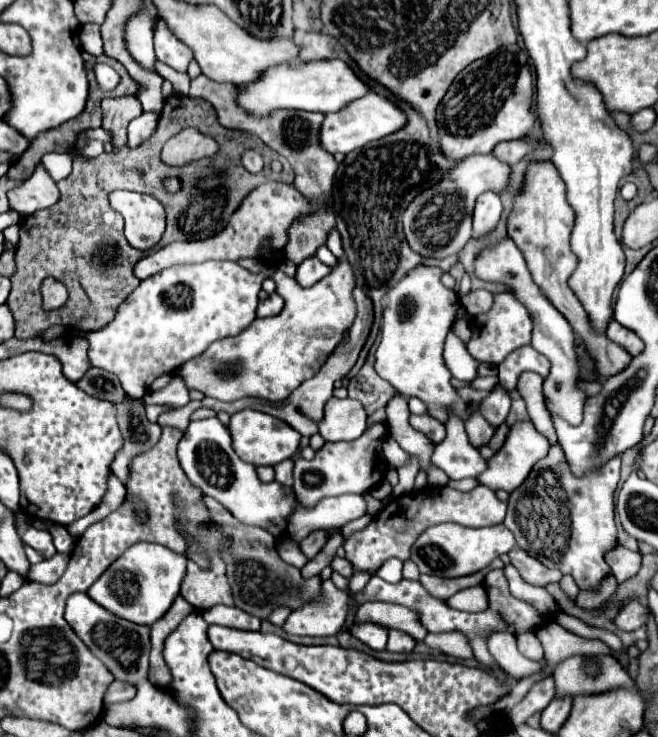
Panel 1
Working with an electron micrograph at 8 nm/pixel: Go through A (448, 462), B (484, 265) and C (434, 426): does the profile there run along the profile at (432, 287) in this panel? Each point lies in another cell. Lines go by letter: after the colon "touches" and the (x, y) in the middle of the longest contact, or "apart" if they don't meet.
A: touches (457, 417)
B: apart
C: touches (436, 419)

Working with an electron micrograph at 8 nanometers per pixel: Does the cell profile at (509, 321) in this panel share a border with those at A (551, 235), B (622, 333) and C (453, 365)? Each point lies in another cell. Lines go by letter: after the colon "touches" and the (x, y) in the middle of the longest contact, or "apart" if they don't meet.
A: apart
B: apart
C: touches (469, 353)

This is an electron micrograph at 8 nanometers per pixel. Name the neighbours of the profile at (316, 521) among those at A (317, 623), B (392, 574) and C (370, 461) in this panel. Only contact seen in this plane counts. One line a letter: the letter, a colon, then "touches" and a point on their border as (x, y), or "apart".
A: apart
B: apart
C: touches (326, 497)

